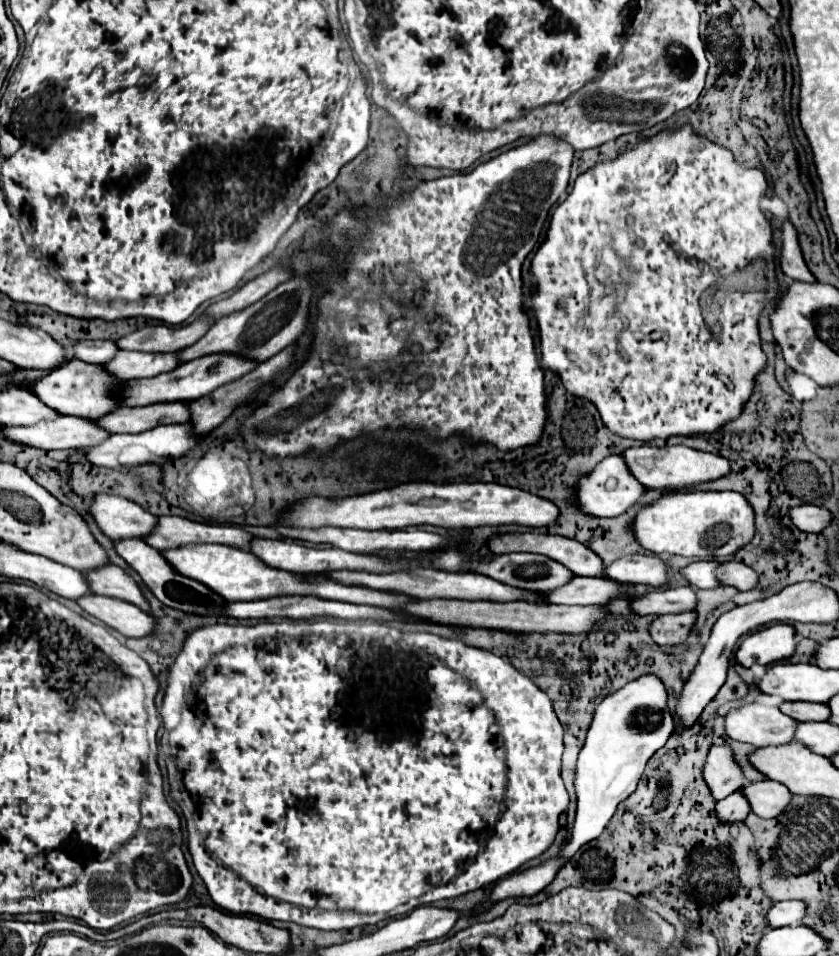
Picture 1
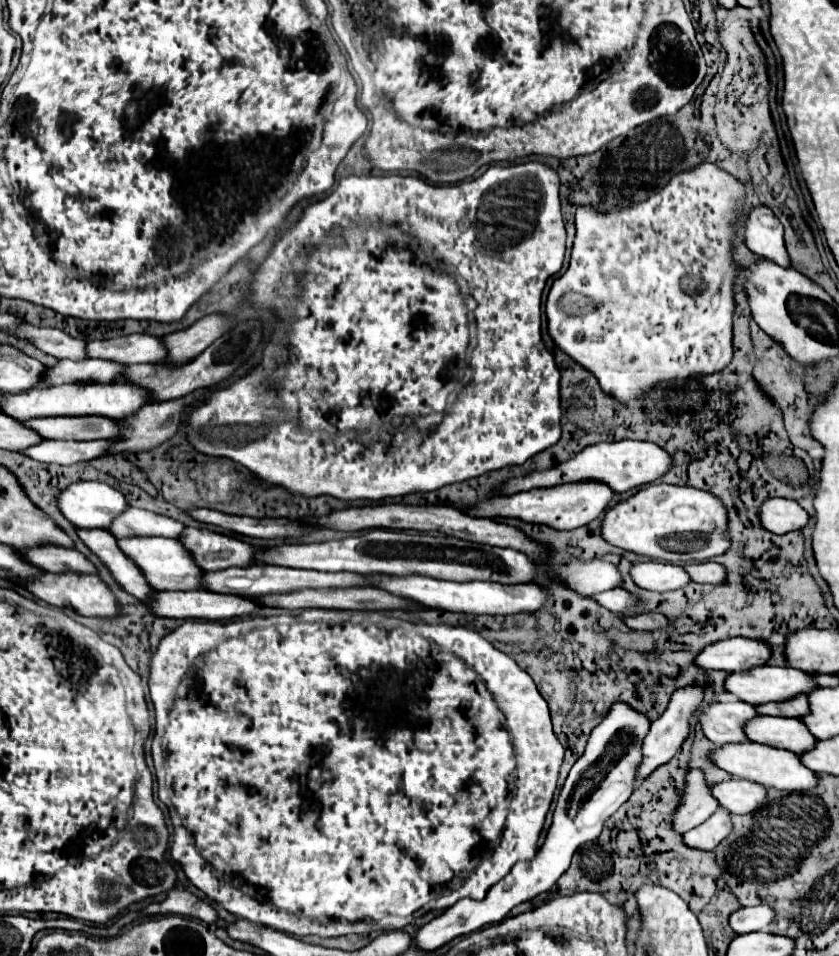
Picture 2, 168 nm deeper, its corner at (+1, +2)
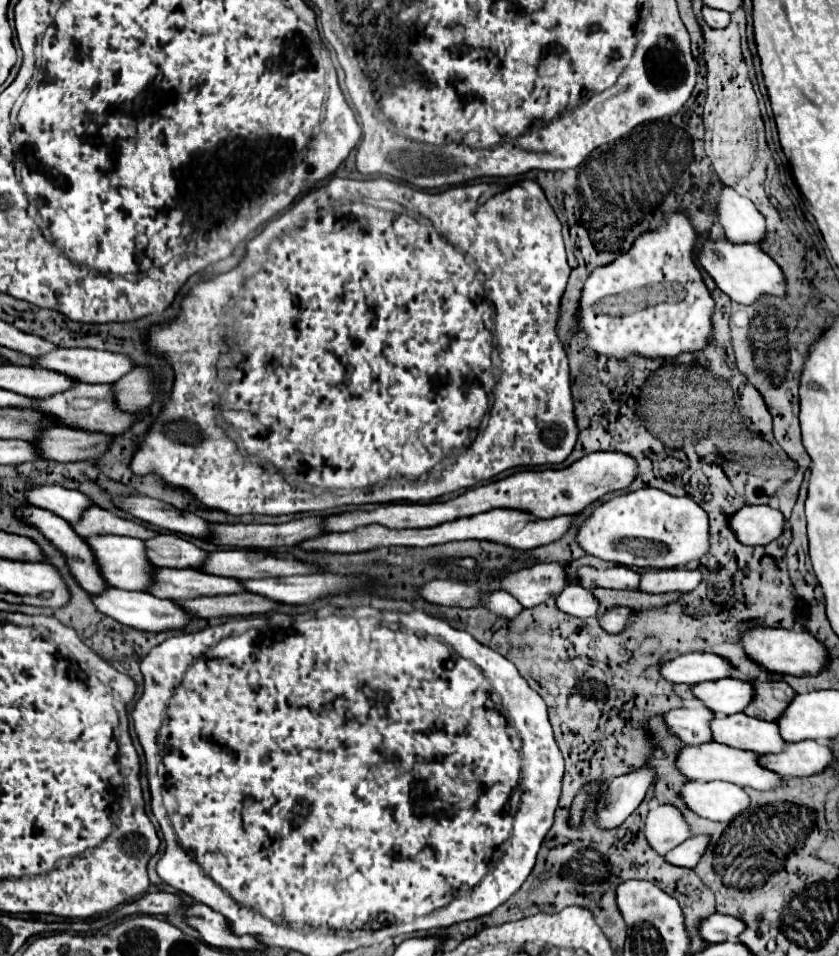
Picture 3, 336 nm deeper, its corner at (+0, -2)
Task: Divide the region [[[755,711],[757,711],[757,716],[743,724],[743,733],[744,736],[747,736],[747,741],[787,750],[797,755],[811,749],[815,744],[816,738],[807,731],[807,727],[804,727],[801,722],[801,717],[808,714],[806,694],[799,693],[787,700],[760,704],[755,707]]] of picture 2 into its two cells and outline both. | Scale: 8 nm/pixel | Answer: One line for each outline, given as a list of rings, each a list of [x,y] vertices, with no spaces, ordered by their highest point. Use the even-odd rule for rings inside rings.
[[[804,693],[796,694],[787,700],[767,702],[755,707],[757,715],[801,719],[808,714],[808,699]]]
[[[757,715],[743,724],[747,741],[800,754],[811,749],[816,738],[807,731],[801,719]]]

